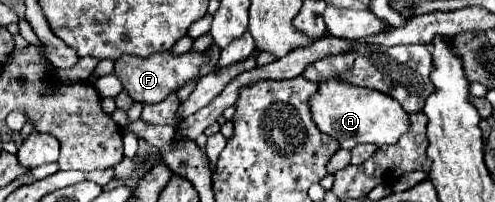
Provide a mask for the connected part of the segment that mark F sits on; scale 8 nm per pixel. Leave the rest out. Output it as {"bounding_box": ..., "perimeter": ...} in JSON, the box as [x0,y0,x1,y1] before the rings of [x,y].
{"bounding_box":[114,52,206,104],"perimeter":[[[156,52],[148,58],[122,56],[114,64],[114,74],[122,82],[122,88],[124,88],[124,92],[128,92],[132,102],[156,104],[156,102],[164,100],[168,94],[172,94],[174,90],[178,90],[180,86],[184,86],[186,82],[190,82],[192,78],[196,78],[196,74],[204,62],[206,62],[206,56],[196,54],[196,52],[186,52],[180,56],[172,56],[170,52]]]}

